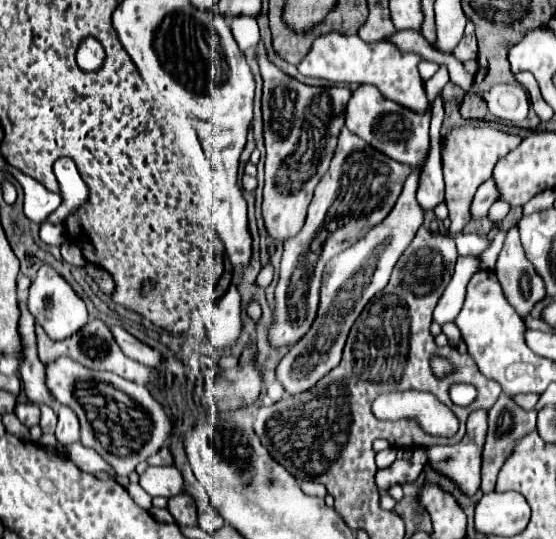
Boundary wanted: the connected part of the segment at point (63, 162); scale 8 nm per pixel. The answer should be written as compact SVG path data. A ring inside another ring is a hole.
M60 157L54 163L54 173L62 191L62 205L48 217L47 221L61 224L74 209L78 209L88 199L88 187L78 175L78 169L70 157Z

